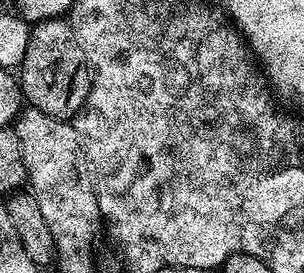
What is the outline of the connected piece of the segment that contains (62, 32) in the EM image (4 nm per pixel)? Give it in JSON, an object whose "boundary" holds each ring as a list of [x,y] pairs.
{"boundary":[[[51,17],[48,21],[37,21],[31,26],[28,35],[28,46],[26,55],[22,59],[18,70],[18,84],[23,100],[29,106],[38,111],[42,111],[51,117],[61,119],[75,118],[76,112],[84,105],[84,100],[88,97],[88,85],[80,78],[80,65],[85,64],[84,52],[78,47],[76,36],[71,24],[67,20]]]}

